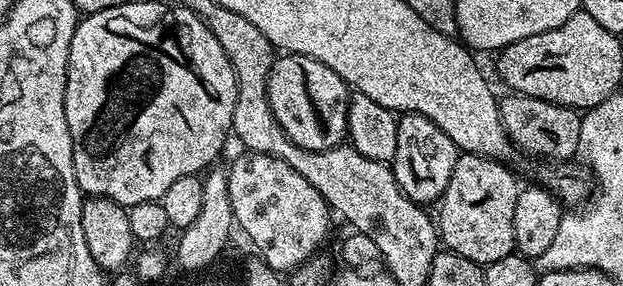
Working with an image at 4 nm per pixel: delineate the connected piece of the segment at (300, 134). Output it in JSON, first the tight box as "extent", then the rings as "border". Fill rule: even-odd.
{"extent":[266,54,351,152],"border":[[[282,54],[275,59],[272,70],[266,75],[268,90],[268,106],[281,126],[286,138],[309,152],[329,152],[337,149],[347,139],[347,124],[349,122],[349,106],[351,89],[336,74],[336,70],[328,70],[324,62],[316,62],[316,58]]]}

